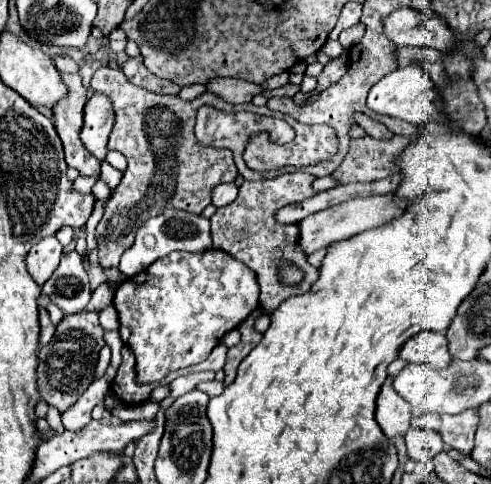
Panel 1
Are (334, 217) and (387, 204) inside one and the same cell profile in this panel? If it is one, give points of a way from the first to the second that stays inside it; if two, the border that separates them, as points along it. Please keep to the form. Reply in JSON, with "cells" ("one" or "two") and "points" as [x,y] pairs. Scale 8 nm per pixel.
{"cells":"one","points":[[360,214]]}

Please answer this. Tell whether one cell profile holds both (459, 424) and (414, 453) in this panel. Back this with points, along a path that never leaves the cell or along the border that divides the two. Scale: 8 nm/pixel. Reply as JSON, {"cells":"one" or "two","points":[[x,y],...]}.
{"cells":"two","points":[[419,427],[439,432],[441,434],[441,437],[443,438],[443,441],[446,443],[446,447]]}

